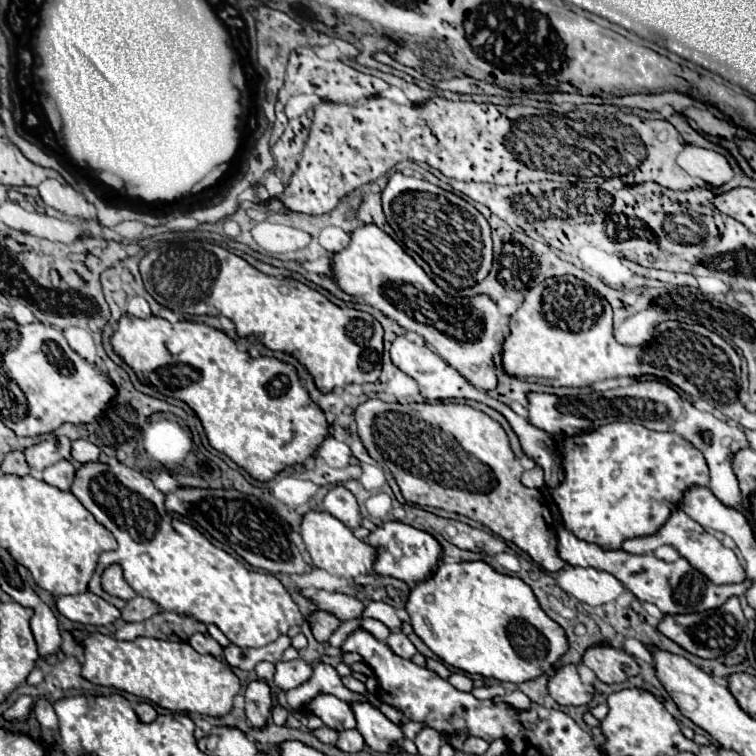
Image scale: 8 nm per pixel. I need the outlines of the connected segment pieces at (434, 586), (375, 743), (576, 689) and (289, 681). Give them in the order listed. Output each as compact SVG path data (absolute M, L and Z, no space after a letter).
M441 562L427 580L417 582L407 598L405 610L413 632L441 658L445 664L465 670L469 674L481 674L501 682L525 682L541 674L551 674L555 662L567 650L567 638L563 628L553 622L539 606L531 588L517 576L495 572L487 562Z
M353 702L351 710L357 720L357 730L365 738L365 744L375 752L397 752L391 748L393 740L401 740L403 732L397 724L385 718L385 714L369 702Z
M563 664L549 678L549 696L561 706L585 706L593 700L595 688L583 684L575 664Z
M301 658L291 660L291 662L281 662L279 660L275 664L275 684L281 690L291 690L291 688L301 686L303 682L307 682L311 678L311 674L313 674L311 664L307 664Z

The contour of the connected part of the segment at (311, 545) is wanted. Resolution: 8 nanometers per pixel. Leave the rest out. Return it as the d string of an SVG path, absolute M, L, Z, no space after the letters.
M311 510L303 516L301 520L301 536L303 536L303 544L305 550L309 552L313 566L327 570L333 576L339 578L359 578L371 572L373 560L375 560L375 550L353 536L353 532L349 528L345 528L345 524L341 524L335 516L331 516L329 512L321 512L321 510Z

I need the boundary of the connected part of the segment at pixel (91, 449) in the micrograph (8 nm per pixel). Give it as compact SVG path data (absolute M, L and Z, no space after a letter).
M79 438L79 440L73 440L73 444L71 444L71 456L81 464L93 462L99 458L99 448L93 442Z

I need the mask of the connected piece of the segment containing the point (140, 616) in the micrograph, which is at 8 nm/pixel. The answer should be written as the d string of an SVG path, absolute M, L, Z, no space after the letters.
M135 596L133 600L127 602L127 606L121 610L121 616L123 620L127 622L141 622L141 620L147 620L155 614L163 612L159 604L155 604L153 600L149 598L143 598L143 596Z

